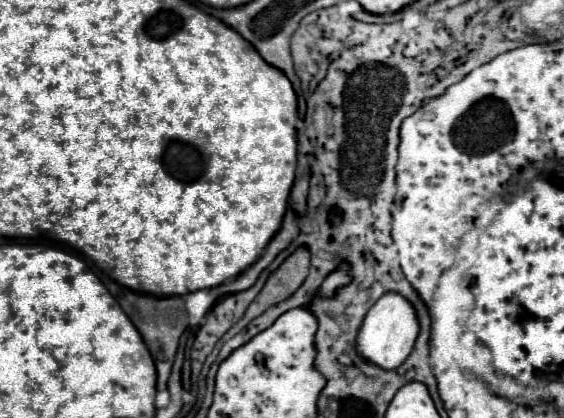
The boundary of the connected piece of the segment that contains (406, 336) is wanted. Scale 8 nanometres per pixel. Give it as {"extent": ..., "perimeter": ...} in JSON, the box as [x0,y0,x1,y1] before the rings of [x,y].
{"extent":[355,292,419,370],"perimeter":[[[387,292],[387,296],[381,296],[363,318],[357,332],[355,348],[365,362],[371,362],[383,370],[395,370],[411,354],[417,334],[419,334],[419,322],[415,320],[415,312],[411,312],[411,304],[407,304],[403,296],[395,296],[395,292]]]}

